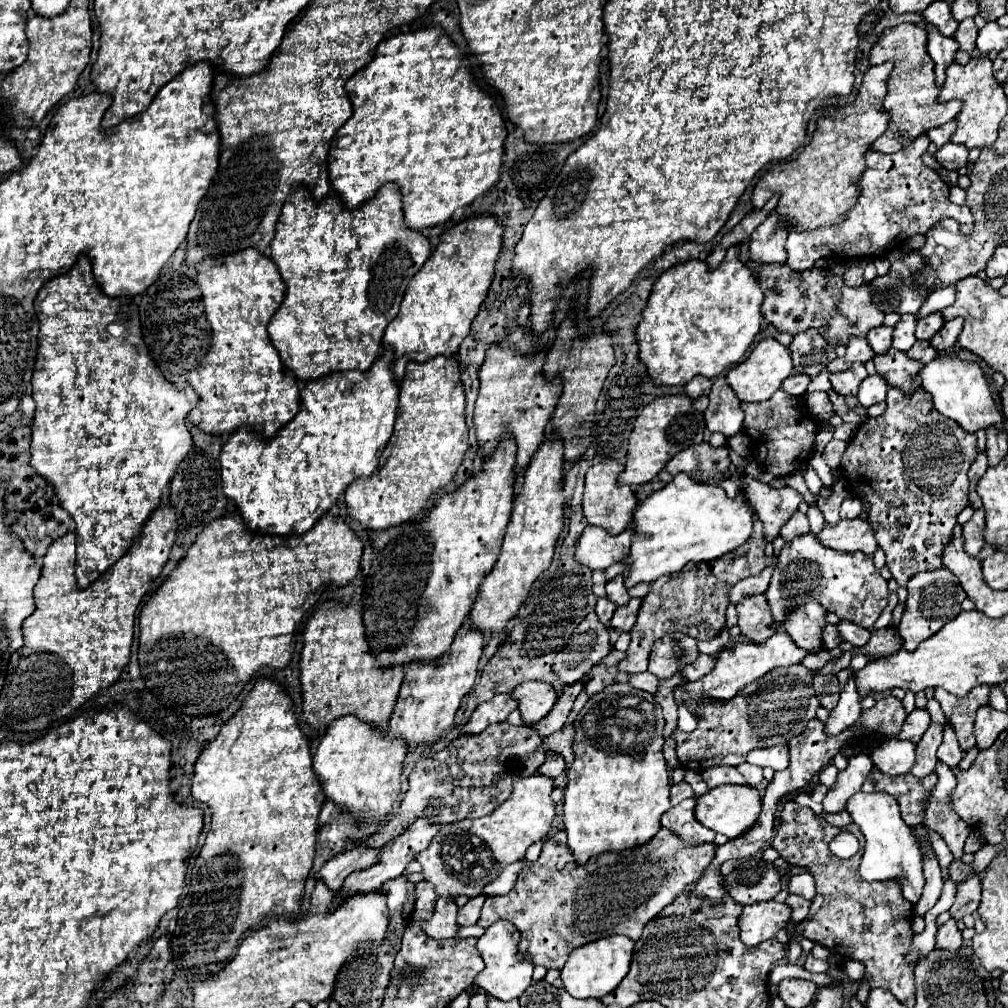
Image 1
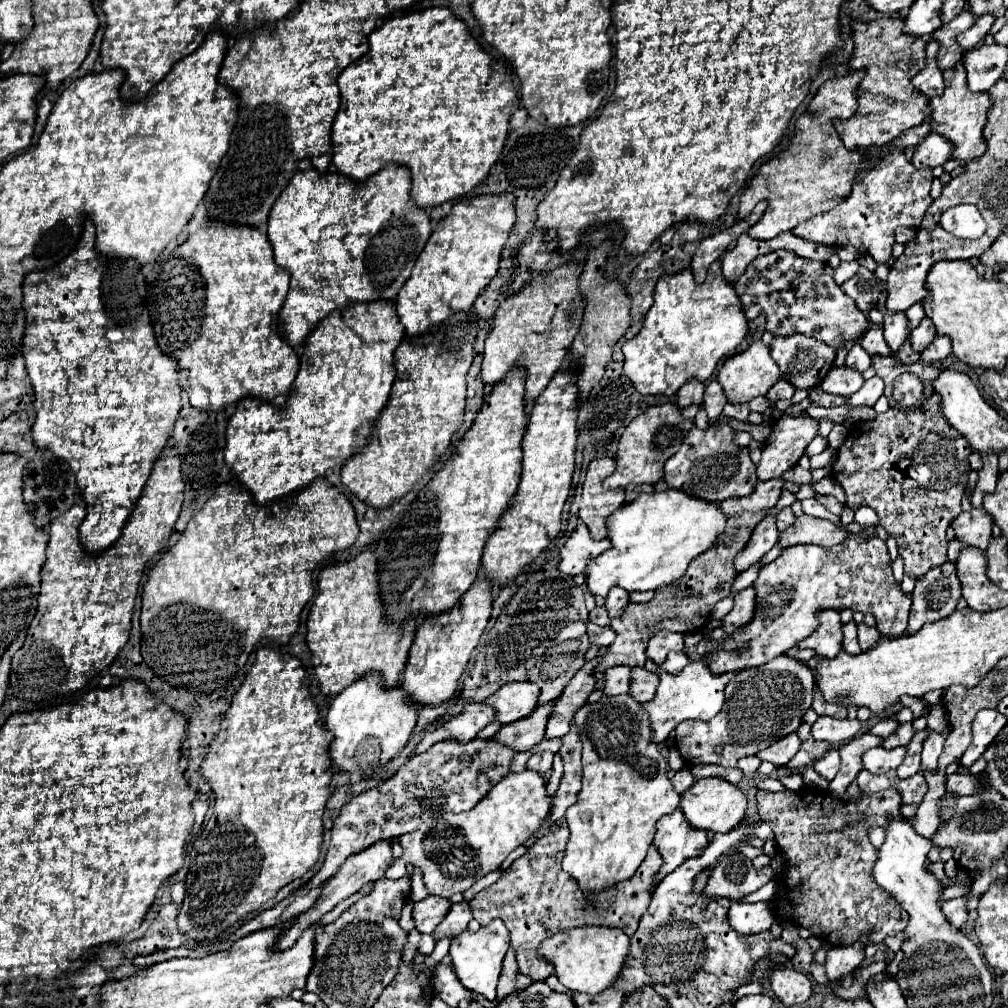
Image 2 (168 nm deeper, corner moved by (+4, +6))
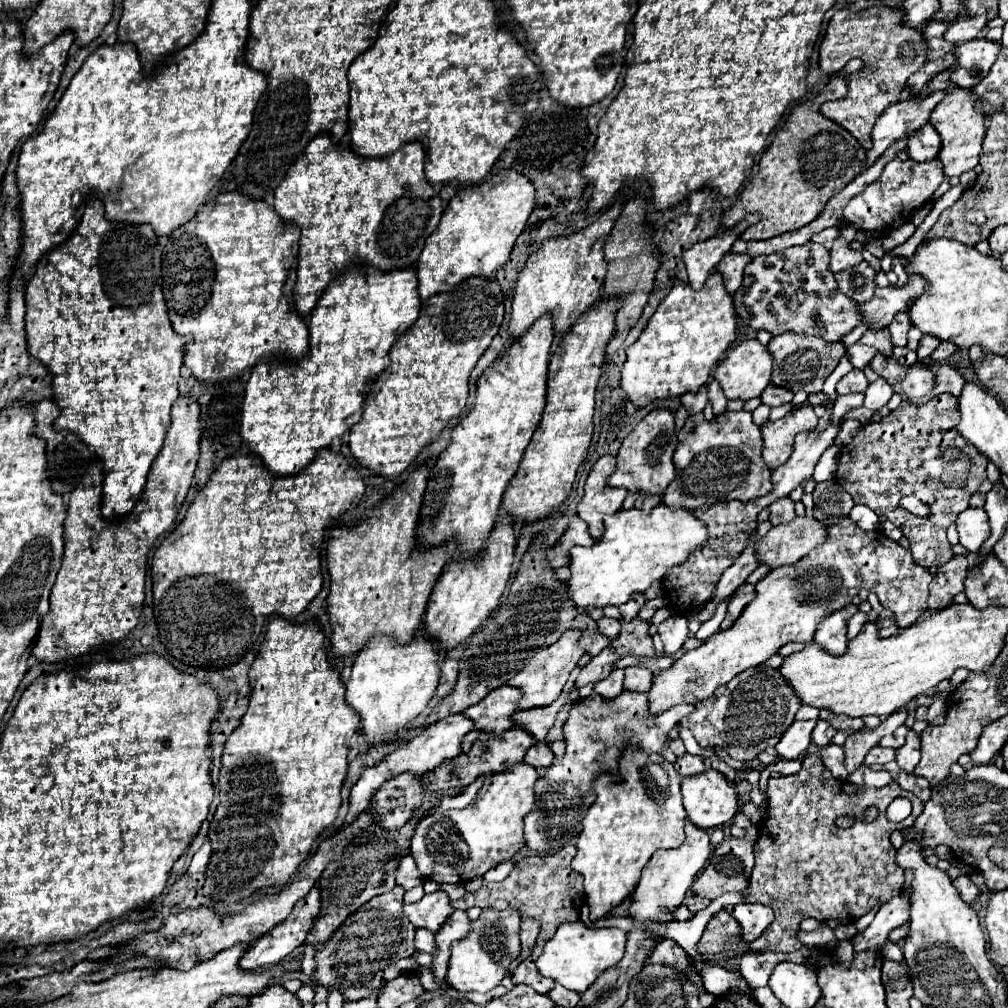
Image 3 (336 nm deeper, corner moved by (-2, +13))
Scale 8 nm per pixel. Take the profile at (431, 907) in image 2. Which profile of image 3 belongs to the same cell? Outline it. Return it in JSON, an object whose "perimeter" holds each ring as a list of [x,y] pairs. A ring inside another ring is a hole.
{"perimeter":[[[435,891],[431,895],[425,895],[421,901],[413,905],[405,905],[405,915],[415,927],[429,929],[433,933],[439,931],[439,927],[445,923],[445,919],[453,913],[451,899],[445,891]]]}

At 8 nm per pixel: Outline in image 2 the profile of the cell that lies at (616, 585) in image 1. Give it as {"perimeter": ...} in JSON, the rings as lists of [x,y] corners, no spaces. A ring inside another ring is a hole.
{"perimeter":[[[611,588],[609,596],[607,596],[607,604],[605,604],[605,608],[609,612],[609,618],[623,616],[627,604],[629,604],[629,592],[623,590],[623,588]]]}

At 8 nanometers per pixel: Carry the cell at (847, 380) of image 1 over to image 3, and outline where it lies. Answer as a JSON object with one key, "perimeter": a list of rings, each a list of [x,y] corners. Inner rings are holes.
{"perimeter":[[[853,369],[847,375],[843,375],[837,383],[837,395],[847,395],[847,393],[863,393],[867,389],[869,381],[861,369]]]}

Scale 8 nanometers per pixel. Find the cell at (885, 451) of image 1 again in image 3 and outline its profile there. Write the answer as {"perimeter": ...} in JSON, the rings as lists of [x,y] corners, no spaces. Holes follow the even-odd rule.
{"perimeter":[[[941,393],[925,405],[903,401],[887,417],[867,423],[855,433],[853,441],[841,451],[835,475],[855,503],[881,511],[891,523],[901,527],[911,541],[913,561],[927,569],[941,567],[953,557],[945,535],[947,527],[969,507],[969,497],[987,477],[987,457],[957,433],[957,421],[957,399],[951,393]],[[903,495],[915,495],[929,503],[931,515],[917,517],[899,507]]]}

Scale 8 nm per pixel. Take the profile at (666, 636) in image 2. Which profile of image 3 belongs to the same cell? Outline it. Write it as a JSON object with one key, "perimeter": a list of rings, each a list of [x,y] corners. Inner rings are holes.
{"perimeter":[[[671,615],[659,625],[659,637],[663,641],[667,655],[675,655],[683,647],[687,635],[689,635],[687,617],[683,615]]]}

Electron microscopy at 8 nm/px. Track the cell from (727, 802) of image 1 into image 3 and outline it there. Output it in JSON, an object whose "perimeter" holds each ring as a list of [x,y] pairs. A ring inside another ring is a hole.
{"perimeter":[[[707,769],[695,777],[685,777],[681,781],[681,791],[683,791],[683,805],[687,811],[687,817],[691,819],[693,825],[701,829],[711,829],[711,827],[729,823],[731,819],[735,819],[735,815],[741,811],[741,805],[743,805],[735,787],[725,779],[723,773],[715,769]]]}

